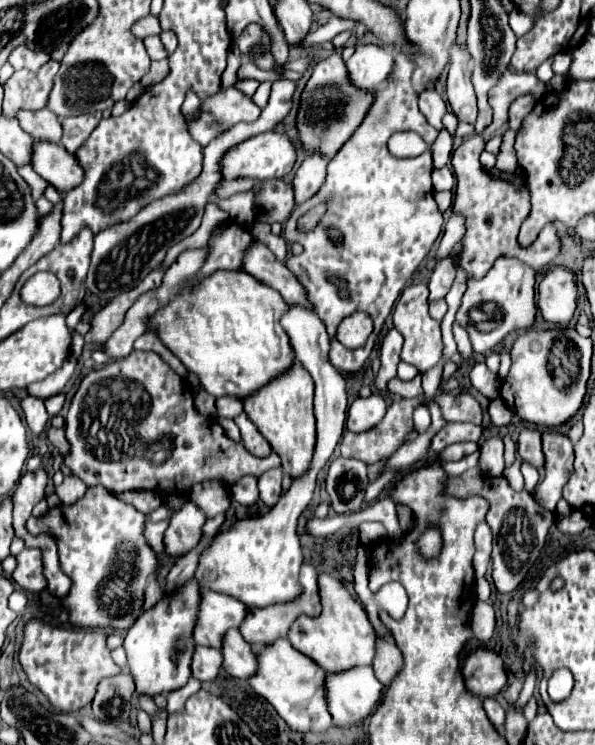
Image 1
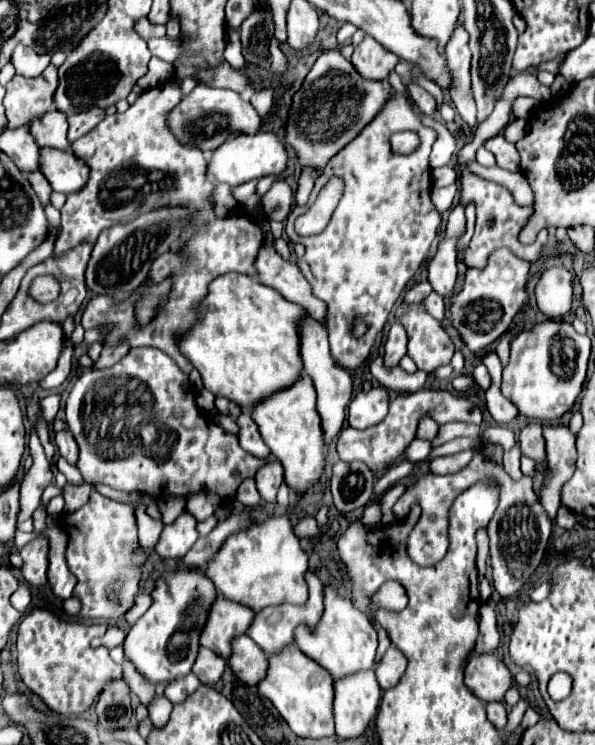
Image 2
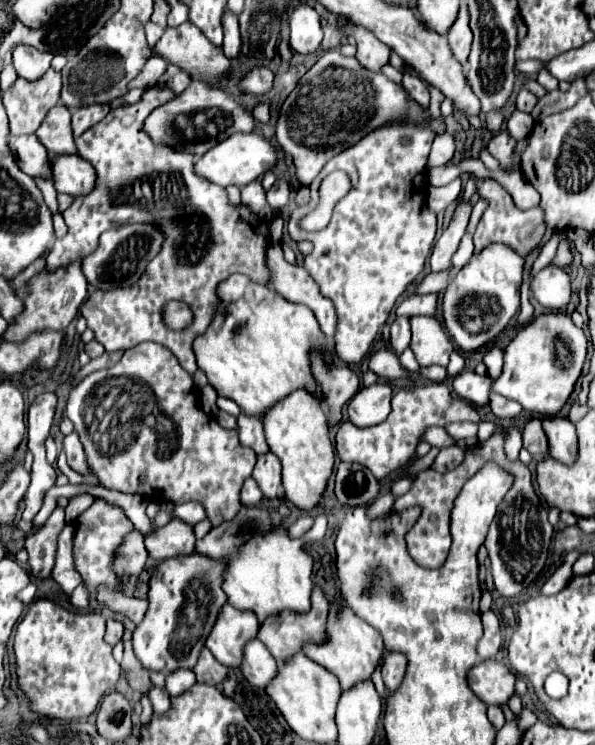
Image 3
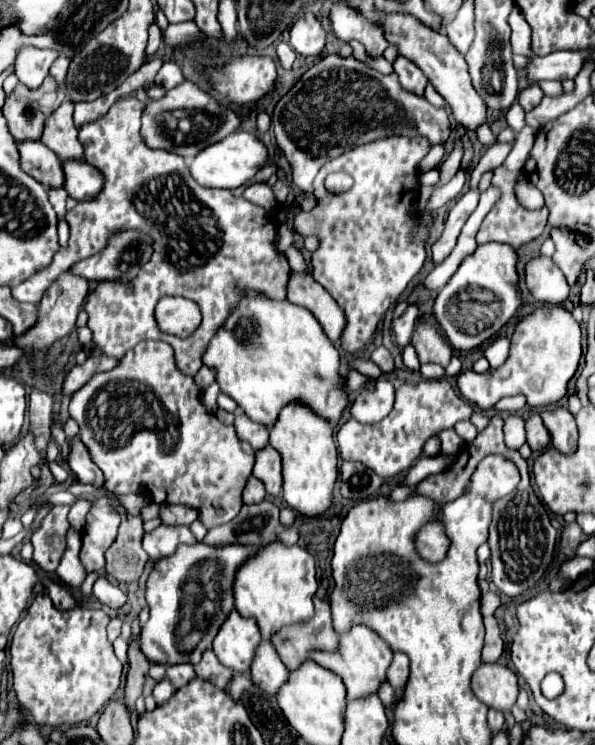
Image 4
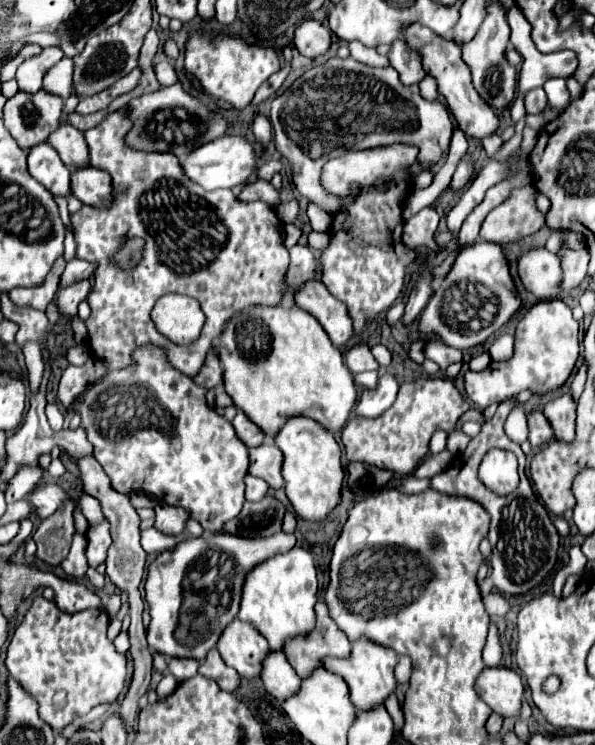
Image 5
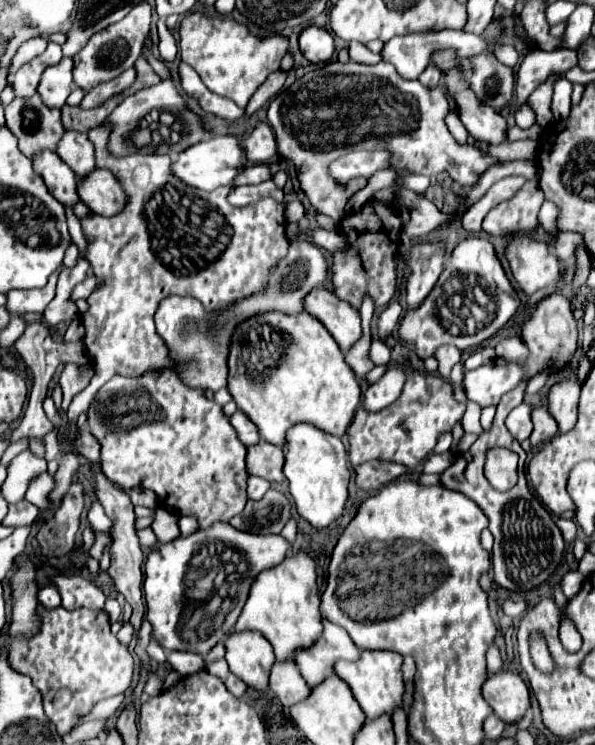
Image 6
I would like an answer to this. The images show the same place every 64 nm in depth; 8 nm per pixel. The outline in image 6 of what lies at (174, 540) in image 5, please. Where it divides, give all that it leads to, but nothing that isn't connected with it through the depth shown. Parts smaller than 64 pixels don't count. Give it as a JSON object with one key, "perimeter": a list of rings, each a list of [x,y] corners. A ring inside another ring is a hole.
{"perimeter":[[[144,528],[144,530],[138,530],[138,540],[142,544],[144,550],[156,550],[160,546],[160,542],[156,540],[156,534],[152,528]]]}

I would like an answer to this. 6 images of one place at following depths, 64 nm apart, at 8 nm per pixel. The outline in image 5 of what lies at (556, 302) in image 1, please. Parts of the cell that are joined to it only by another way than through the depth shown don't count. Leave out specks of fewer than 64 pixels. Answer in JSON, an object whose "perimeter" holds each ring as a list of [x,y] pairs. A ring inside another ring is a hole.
{"perimeter":[[[544,248],[526,252],[518,262],[518,274],[528,292],[538,300],[556,300],[562,294],[560,258]]]}

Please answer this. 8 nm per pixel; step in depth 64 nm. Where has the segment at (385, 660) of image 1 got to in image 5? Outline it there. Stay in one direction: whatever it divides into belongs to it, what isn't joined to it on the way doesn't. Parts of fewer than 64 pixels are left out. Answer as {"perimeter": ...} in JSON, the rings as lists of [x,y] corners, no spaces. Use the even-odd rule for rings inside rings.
{"perimeter":[[[400,656],[400,658],[398,658],[398,664],[396,664],[396,668],[394,668],[394,678],[396,678],[396,682],[398,682],[398,684],[408,684],[410,674],[412,674],[410,658],[408,658],[408,656]]]}

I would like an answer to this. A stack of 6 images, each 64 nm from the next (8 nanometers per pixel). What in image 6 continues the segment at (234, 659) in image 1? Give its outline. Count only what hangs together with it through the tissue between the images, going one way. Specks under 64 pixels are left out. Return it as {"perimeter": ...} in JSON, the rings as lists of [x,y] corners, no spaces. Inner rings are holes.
{"perimeter":[[[276,660],[272,664],[268,686],[286,708],[304,700],[310,692],[310,686],[304,682],[292,660]]]}

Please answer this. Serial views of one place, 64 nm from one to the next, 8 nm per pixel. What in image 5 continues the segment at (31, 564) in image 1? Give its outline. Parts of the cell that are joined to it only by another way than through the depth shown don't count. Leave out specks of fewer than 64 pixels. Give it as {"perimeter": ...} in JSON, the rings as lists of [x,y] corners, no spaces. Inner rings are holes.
{"perimeter":[[[72,500],[64,502],[52,516],[42,520],[38,530],[32,534],[32,540],[38,546],[36,556],[42,562],[58,566],[68,556],[74,534],[74,518],[72,518],[74,508],[76,504]]]}

